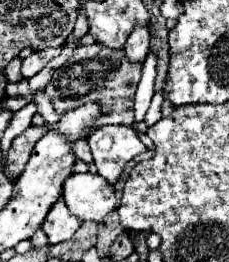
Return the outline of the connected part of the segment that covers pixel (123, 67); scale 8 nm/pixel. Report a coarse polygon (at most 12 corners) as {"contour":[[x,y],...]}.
{"contour":[[103,44],[81,46],[55,70],[57,114],[101,104],[99,122],[133,126],[143,62]]}

